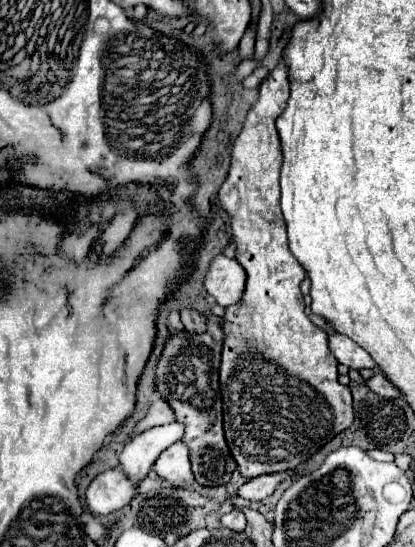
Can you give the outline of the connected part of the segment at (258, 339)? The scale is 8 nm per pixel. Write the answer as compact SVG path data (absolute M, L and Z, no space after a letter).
M283 62L269 74L259 88L259 100L247 114L245 126L233 144L231 168L219 190L221 206L231 216L233 242L237 246L237 262L247 270L247 288L239 304L229 306L223 316L223 358L221 358L221 394L225 414L225 440L239 466L241 476L257 478L261 474L275 474L297 468L309 460L321 444L333 440L339 432L353 424L351 390L337 382L337 360L327 346L327 334L311 324L305 314L303 294L299 290L305 270L295 260L287 246L285 220L279 208L279 174L283 164L281 140L275 120L285 110L289 100L289 80Z

